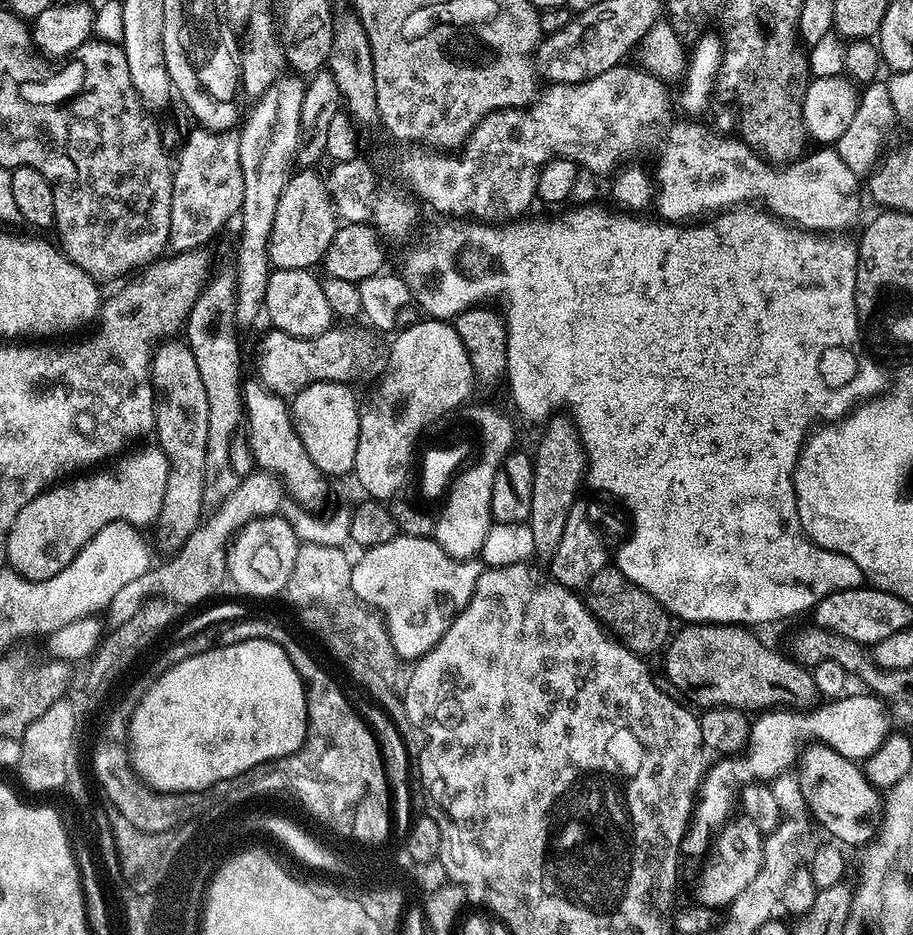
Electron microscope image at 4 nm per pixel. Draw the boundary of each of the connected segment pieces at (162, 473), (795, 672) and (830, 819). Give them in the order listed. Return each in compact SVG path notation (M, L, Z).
M158 446L151 447L144 448L133 456L121 455L119 457L121 460L105 472L92 470L87 474L65 479L68 480L65 484L60 482L38 493L18 512L14 524L10 526L7 540L7 563L28 580L52 579L60 571L66 569L79 551L108 523L125 520L135 526L148 523L151 525L162 513L162 498L166 494L166 478L168 477L166 454Z
M691 623L681 628L665 649L664 666L669 680L693 705L761 712L780 707L804 710L817 703L820 695L811 671L768 648L747 627Z
M812 742L798 756L800 792L804 795L803 807L814 812L833 841L841 845L864 844L876 832L882 816L882 796L864 777L864 769L855 760L848 760L827 744Z

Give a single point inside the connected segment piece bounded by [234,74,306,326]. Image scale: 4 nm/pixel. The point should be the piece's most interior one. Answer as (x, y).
(270, 142)

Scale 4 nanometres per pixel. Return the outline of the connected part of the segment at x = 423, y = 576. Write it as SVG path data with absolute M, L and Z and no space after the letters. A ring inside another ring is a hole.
M398 534L390 542L365 548L359 554L361 556L355 557L350 574L354 594L358 594L363 604L380 613L384 623L388 625L388 633L392 635L396 652L401 658L422 657L444 637L457 614L470 602L482 571L479 559L454 558L446 554L446 550L442 550L442 546L438 546L435 539L426 536Z

